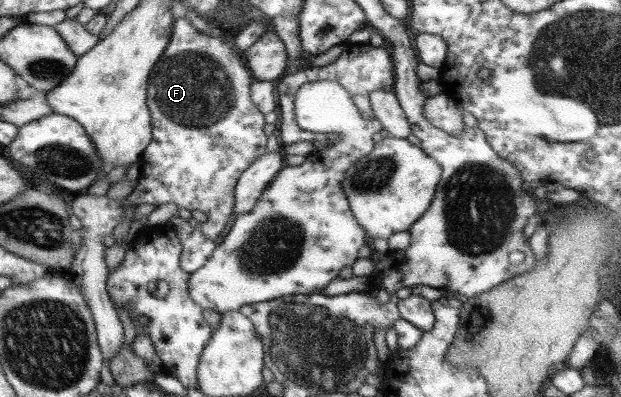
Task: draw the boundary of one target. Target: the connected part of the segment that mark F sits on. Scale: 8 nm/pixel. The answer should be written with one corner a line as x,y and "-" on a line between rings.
186,17
173,18
169,41
148,74
145,103
151,120
151,140
138,161
141,172
136,188
127,197
134,207
172,203
178,209
206,214
207,219
199,229
212,241
222,232
233,212
236,181
266,152
263,114
250,100
252,76
231,47
222,37
197,31

